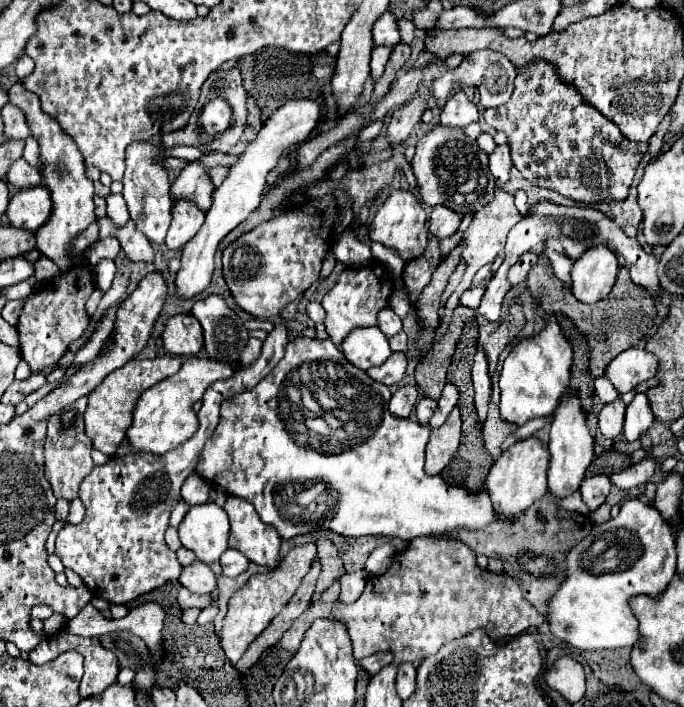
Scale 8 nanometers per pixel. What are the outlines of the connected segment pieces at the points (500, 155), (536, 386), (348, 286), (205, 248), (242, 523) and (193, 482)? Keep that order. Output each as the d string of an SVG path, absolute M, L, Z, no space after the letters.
M499 145L489 155L489 169L491 169L497 185L505 185L509 181L511 167L513 167L513 161L511 161L511 155L509 155L509 147L507 145Z
M557 321L545 325L539 335L519 343L505 359L499 377L501 387L501 419L515 425L525 425L535 417L553 415L561 397L569 391L573 351Z
M371 265L367 269L345 269L337 281L337 285L323 297L323 307L327 311L325 331L331 341L339 347L343 339L355 327L373 327L377 323L377 313L381 309L391 307L393 285L387 271L381 265Z
M299 99L299 101L287 101L283 107L273 111L269 119L259 129L257 137L247 145L247 149L239 155L239 159L229 167L227 179L215 189L215 195L211 195L211 207L205 213L205 223L199 229L199 233L183 247L181 253L181 267L175 277L175 295L179 299L193 299L201 295L213 277L213 257L223 241L223 237L235 229L239 223L243 223L261 203L263 189L265 189L265 177L269 171L273 171L279 163L279 157L285 149L293 147L295 143L303 143L315 125L321 119L321 107L313 99Z
M227 497L223 509L227 511L231 523L229 547L237 549L257 565L265 565L269 569L277 567L281 537L275 527L263 523L255 507L245 499Z
M191 473L189 479L183 483L181 497L189 505L201 505L209 501L209 483L205 483L197 473Z

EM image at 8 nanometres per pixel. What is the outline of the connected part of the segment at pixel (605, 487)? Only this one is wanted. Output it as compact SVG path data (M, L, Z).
M595 475L595 477L587 477L583 479L581 483L581 497L585 501L585 505L595 511L599 505L605 503L607 495L609 495L609 489L611 489L611 481L607 475Z

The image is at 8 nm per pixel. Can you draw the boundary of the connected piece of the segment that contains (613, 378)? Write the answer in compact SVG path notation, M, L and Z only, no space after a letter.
M633 347L611 359L605 369L605 377L623 395L635 389L639 383L651 379L657 373L657 367L659 361L655 359L655 355L651 355L643 347Z

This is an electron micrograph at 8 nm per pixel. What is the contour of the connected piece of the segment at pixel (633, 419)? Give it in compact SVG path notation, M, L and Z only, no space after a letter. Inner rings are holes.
M637 393L635 399L627 405L627 417L625 417L625 427L623 427L623 437L627 441L639 439L643 431L647 431L653 425L653 411L649 407L647 395Z

